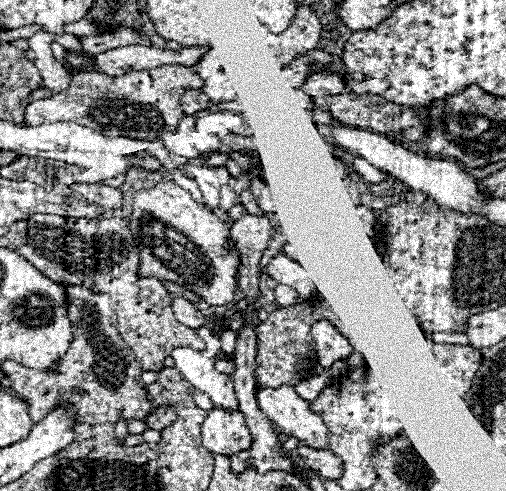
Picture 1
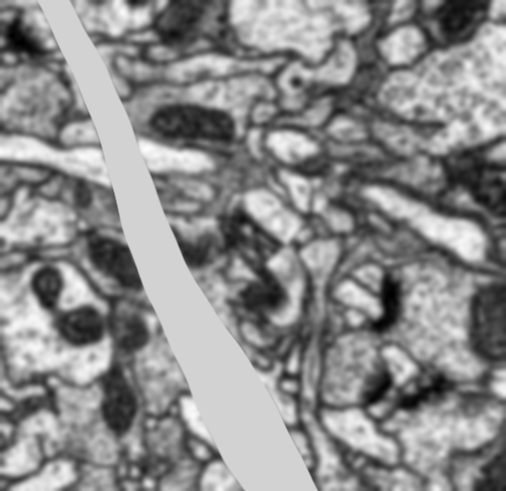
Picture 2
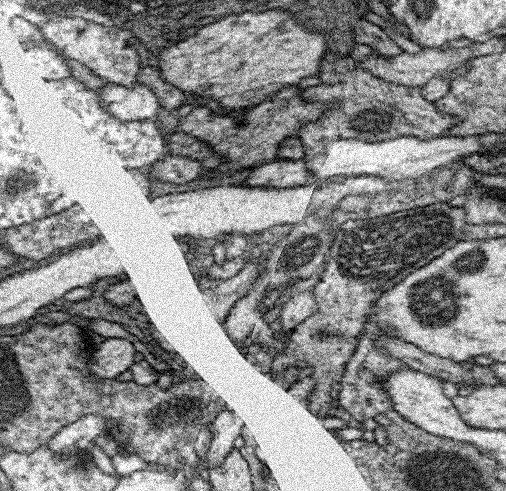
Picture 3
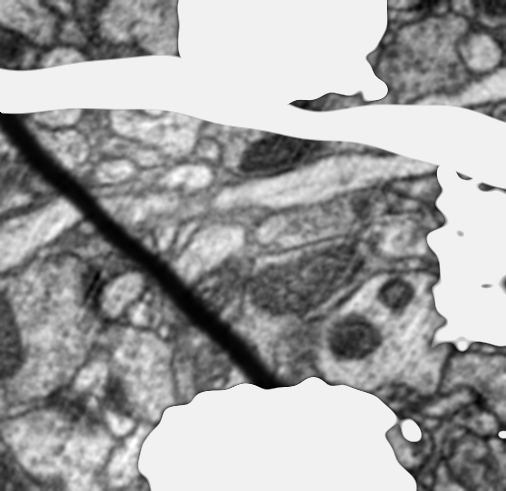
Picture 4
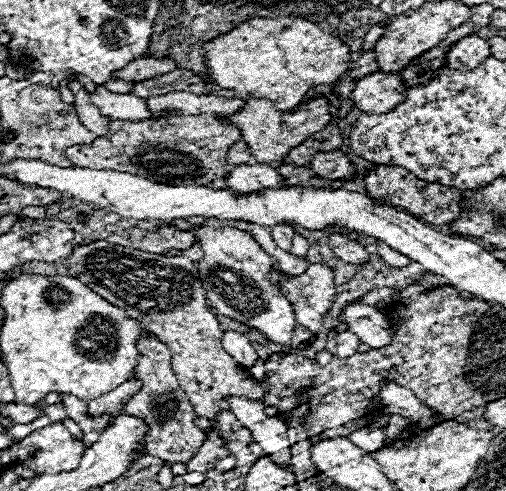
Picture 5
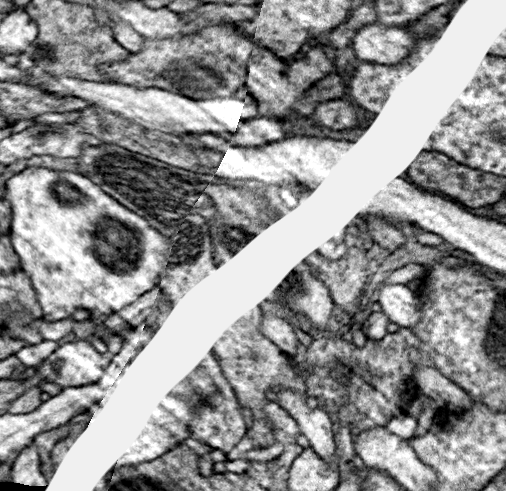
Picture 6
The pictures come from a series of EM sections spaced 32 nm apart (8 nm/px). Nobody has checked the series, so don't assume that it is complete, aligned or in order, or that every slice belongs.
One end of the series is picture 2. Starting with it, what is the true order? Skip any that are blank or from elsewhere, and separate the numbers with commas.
2, 1, 4, 5, 6, 3

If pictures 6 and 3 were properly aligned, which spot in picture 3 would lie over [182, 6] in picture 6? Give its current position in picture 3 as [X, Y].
[390, 50]

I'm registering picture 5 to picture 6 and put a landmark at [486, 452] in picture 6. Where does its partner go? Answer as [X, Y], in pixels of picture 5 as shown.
[454, 467]

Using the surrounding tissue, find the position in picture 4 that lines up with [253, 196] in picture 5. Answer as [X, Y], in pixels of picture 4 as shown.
[193, 193]

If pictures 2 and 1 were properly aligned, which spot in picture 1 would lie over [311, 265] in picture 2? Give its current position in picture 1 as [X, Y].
[244, 242]

